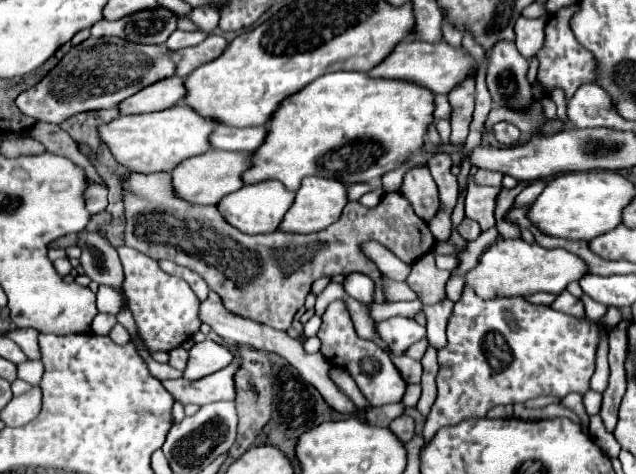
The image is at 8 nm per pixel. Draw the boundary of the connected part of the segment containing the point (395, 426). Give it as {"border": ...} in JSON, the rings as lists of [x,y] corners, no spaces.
{"border":[[[404,414],[402,418],[396,418],[394,422],[390,422],[390,430],[392,430],[402,442],[408,442],[408,440],[412,440],[412,436],[414,436],[414,420]]]}

